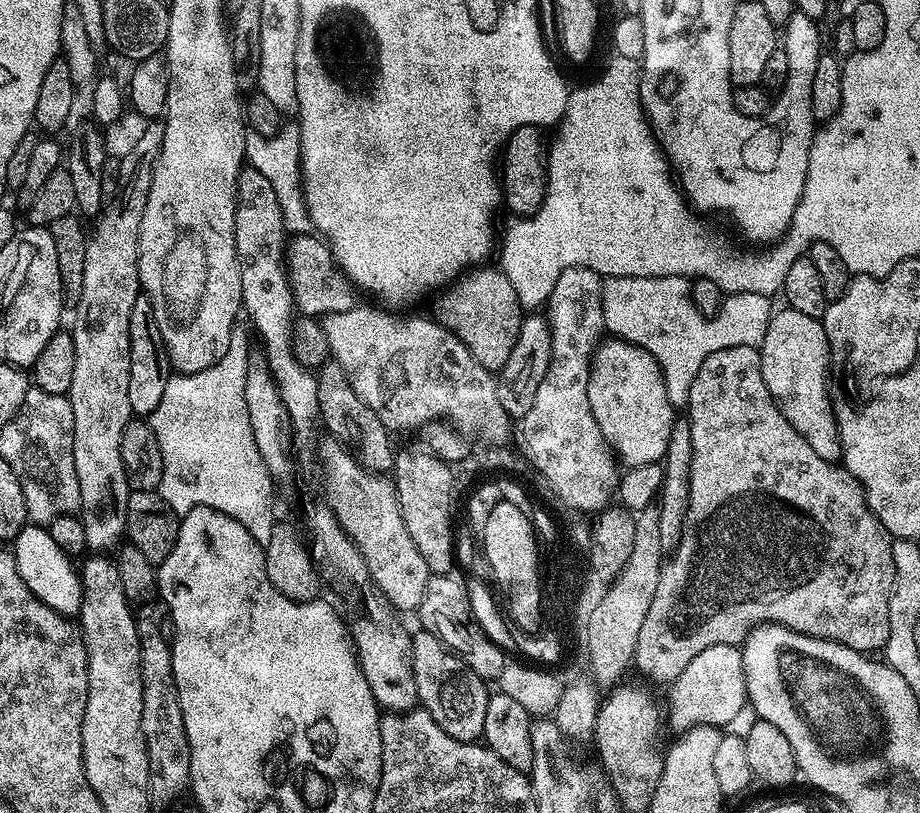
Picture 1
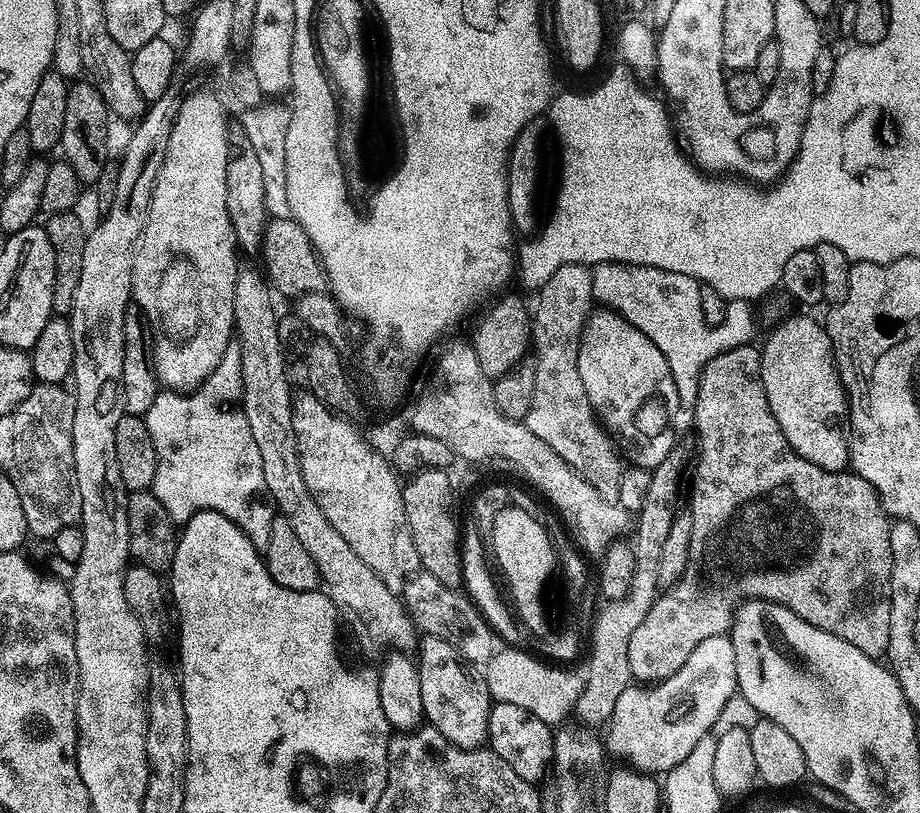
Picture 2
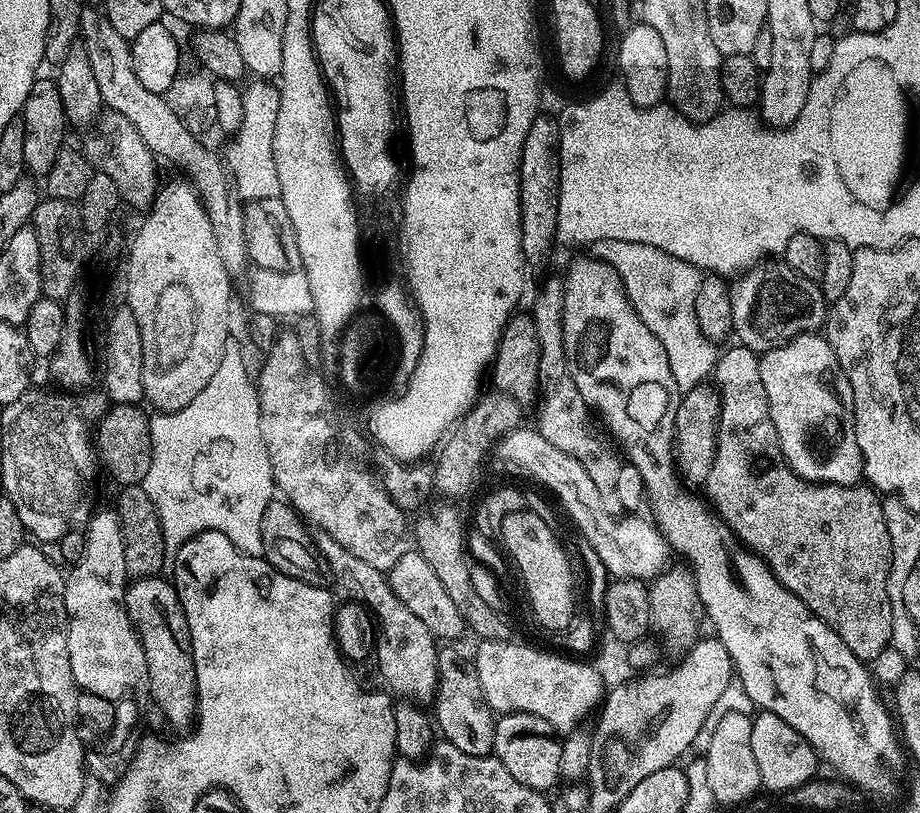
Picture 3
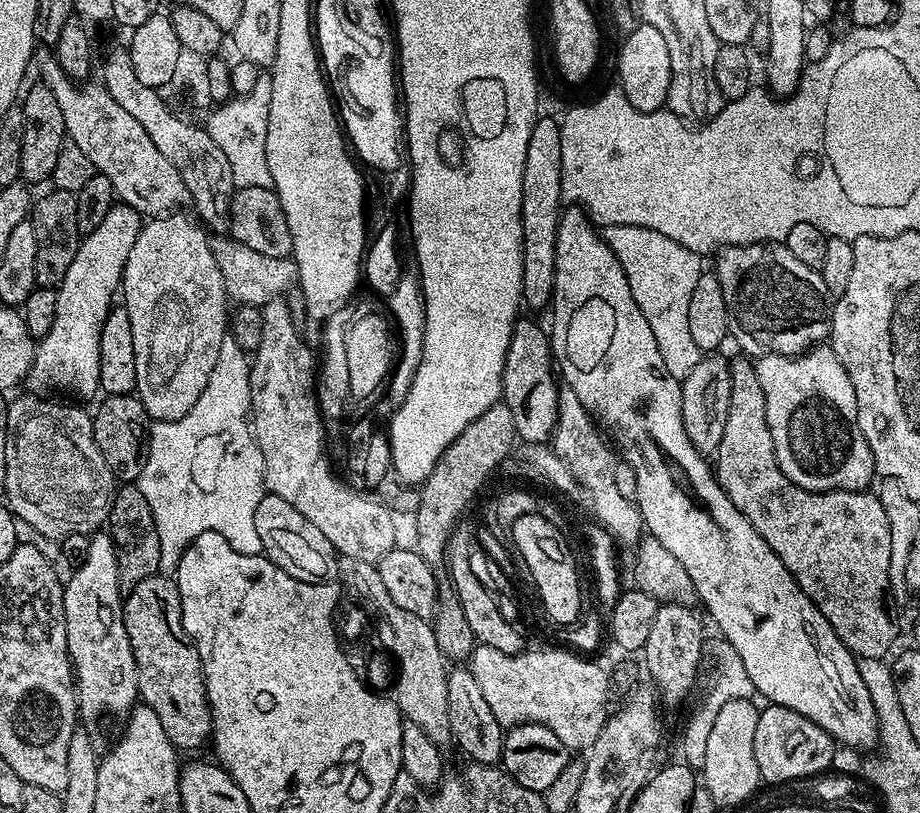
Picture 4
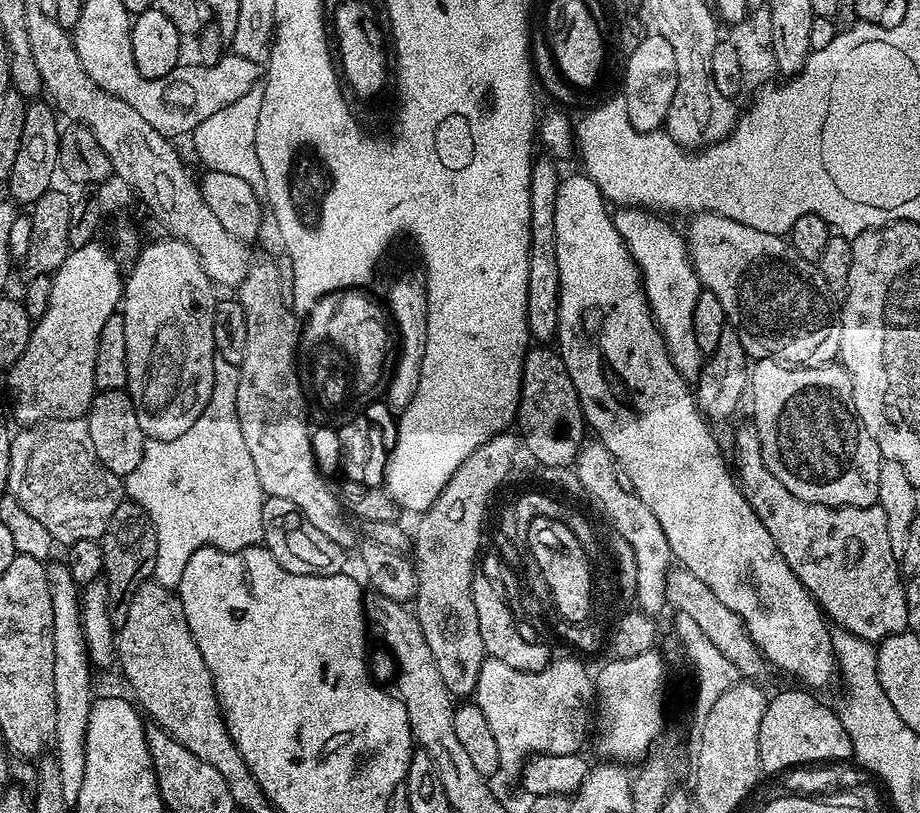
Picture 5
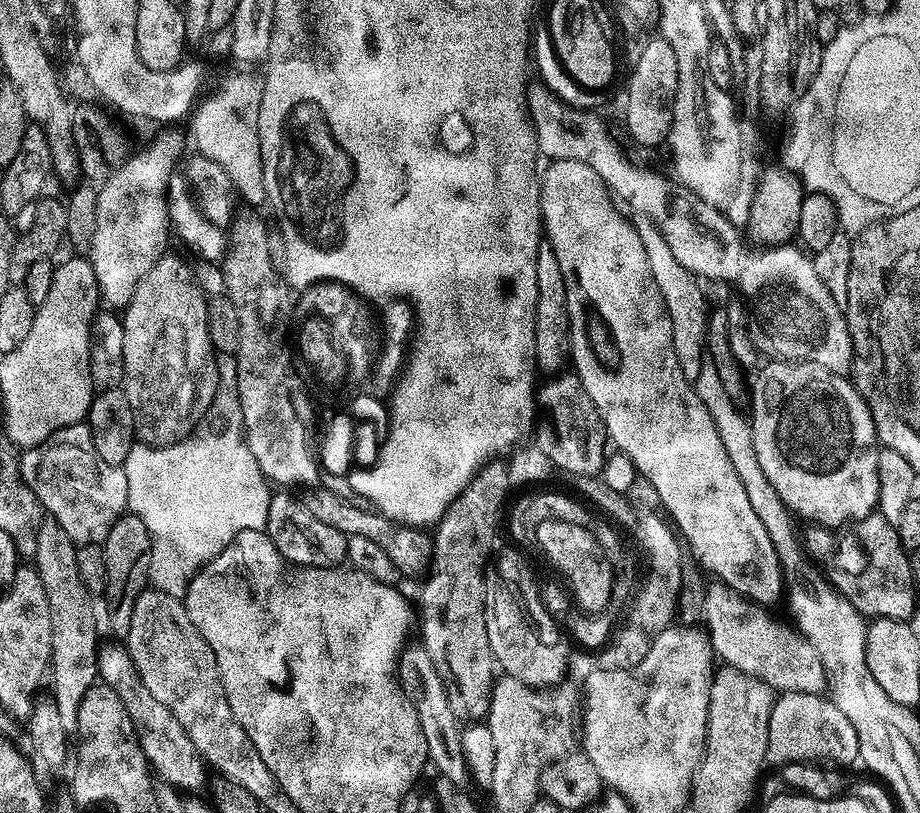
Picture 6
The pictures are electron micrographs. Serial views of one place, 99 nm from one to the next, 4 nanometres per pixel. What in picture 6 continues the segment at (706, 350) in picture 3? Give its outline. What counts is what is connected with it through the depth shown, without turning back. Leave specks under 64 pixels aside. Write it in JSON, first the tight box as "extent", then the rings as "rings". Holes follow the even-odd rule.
{"extent":[634,216,709,382],"rings":[[[636,216],[634,220],[638,238],[646,250],[646,262],[650,262],[650,270],[654,274],[654,282],[658,282],[658,290],[662,290],[662,298],[666,302],[666,310],[670,314],[670,326],[674,334],[674,354],[678,354],[678,366],[682,366],[682,374],[690,382],[698,378],[700,364],[706,359],[704,335],[708,332],[709,305],[704,302],[704,292],[700,289],[701,281],[692,275],[678,258],[666,246],[666,238],[650,222],[650,218]]]}

